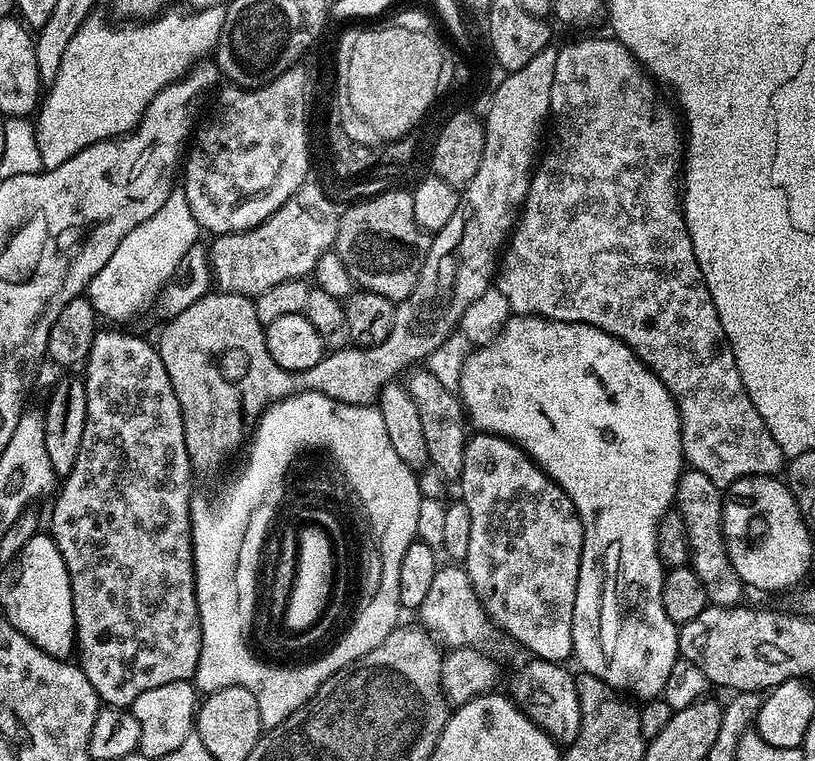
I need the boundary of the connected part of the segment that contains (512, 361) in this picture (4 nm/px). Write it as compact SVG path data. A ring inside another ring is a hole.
M513 315L505 321L500 333L490 343L473 347L465 357L460 368L458 400L467 423L471 427L473 424L476 432L491 432L494 436L501 436L503 440L511 440L568 495L576 508L584 537L580 547L580 565L572 616L574 660L580 663L579 667L583 671L594 674L594 678L602 678L602 682L606 682L621 694L627 694L632 698L640 696L641 701L659 697L663 693L669 670L678 659L678 624L672 621L663 609L661 594L666 568L657 553L656 529L660 518L673 507L676 483L679 482L681 471L686 464L684 452L680 448L679 416L665 387L623 342L594 326L565 320L548 320L544 316Z

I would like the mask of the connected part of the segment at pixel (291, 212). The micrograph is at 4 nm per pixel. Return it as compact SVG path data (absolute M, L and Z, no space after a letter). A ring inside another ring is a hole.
M316 185L299 188L270 218L266 218L258 226L245 232L225 232L217 235L210 244L211 274L215 287L222 292L242 294L255 298L270 290L270 286L278 286L278 282L299 280L307 277L319 260L333 247L336 239L336 225L333 217L328 217L322 198L322 190Z

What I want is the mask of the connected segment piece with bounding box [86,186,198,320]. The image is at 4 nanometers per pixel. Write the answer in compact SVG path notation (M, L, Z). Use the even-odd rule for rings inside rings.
M173 187L172 193L162 202L162 206L152 215L148 216L118 242L118 246L104 266L92 276L86 289L86 298L92 304L97 317L109 316L112 320L132 320L139 312L144 312L148 308L148 303L157 299L158 293L164 285L175 277L176 268L180 264L180 259L188 253L193 246L198 243L198 229L196 219L190 214L189 203L186 202L183 187Z

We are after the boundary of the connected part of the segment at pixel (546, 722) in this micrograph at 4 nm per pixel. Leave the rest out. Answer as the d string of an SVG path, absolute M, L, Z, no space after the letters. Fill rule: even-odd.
M537 658L529 659L529 664L524 664L512 676L512 692L510 698L524 711L534 723L548 736L565 745L572 744L578 730L580 729L580 707L578 706L578 692L576 690L576 679L573 673L567 672L566 667L559 663L552 663Z

